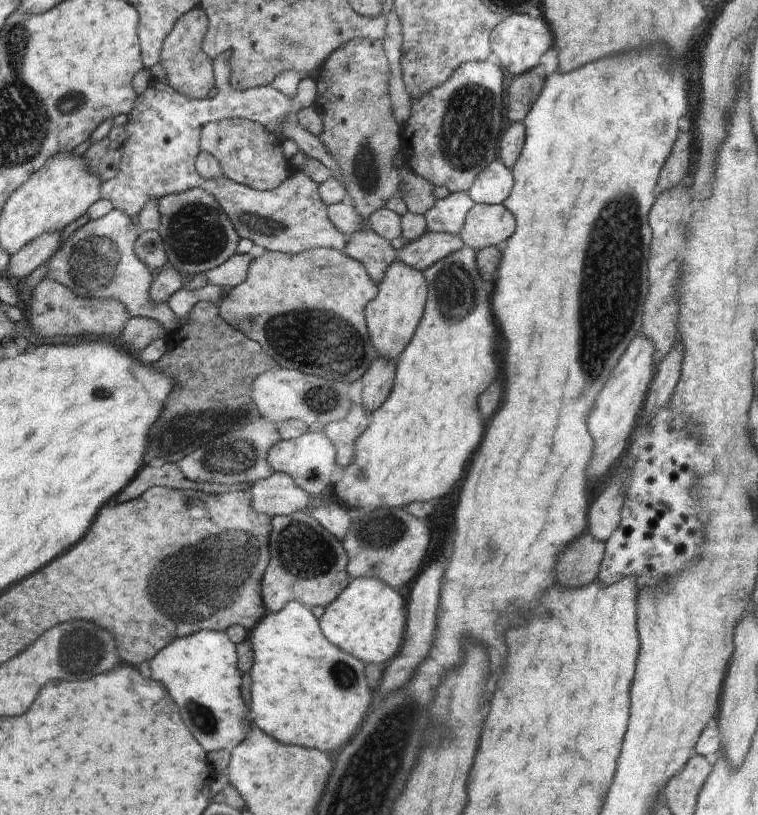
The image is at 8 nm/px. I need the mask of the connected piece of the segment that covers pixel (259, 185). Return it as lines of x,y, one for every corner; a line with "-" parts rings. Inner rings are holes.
248,119
210,121
202,127
199,148
218,160
226,177
259,191
278,188
279,184
290,178
292,170
295,170
291,160
282,153
280,137
265,125

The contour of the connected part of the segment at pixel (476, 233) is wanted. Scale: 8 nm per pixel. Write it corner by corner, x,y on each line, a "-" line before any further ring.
475,203
472,210
469,211
464,228
459,232
459,235
465,246
474,251
486,247
496,247
498,244
506,242
514,234
514,228
516,228
514,220
516,220
516,217
503,204

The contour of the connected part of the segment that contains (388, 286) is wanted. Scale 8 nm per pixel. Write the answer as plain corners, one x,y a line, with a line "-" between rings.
398,259
386,270
379,284
380,290
376,298
365,308
365,319
368,321
373,347
379,352
379,356
396,360
412,342
421,319
424,318
425,304
428,302
428,281
423,271

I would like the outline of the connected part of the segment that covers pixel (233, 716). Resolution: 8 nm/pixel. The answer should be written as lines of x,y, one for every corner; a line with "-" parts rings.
200,631
174,639
150,661
152,678
170,688
170,696
178,700
178,708
186,716
186,724
194,728
194,736
208,752
232,750
252,730
251,708
242,697
236,647
224,631

